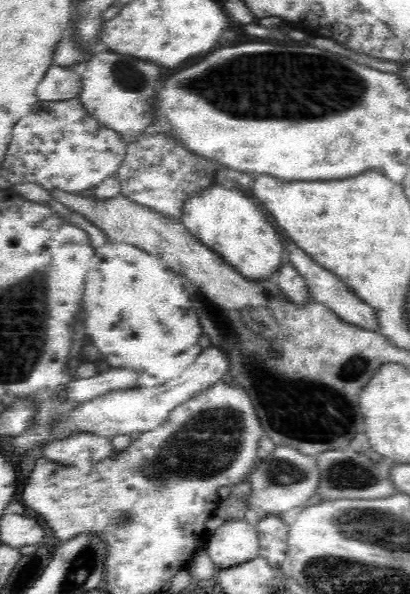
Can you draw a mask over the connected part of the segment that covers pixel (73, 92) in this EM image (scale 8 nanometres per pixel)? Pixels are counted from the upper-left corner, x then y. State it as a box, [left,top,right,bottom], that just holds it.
[36,64,86,101]

